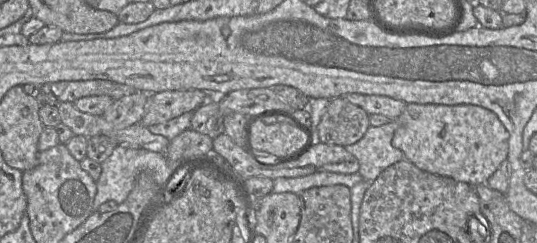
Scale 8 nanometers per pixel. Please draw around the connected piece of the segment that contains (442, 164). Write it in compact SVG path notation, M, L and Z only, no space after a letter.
M406 104L404 111L397 119L391 119L396 121L397 128L394 132L391 145L394 148L398 148L404 153L405 159L413 163L419 169L429 172L431 174L440 175L444 177L452 178L459 182L465 182L471 186L477 186L479 184L487 183L487 180L498 169L500 164L507 159L509 150L509 133L504 125L501 123L497 115L481 106L477 105L439 105L439 104Z

